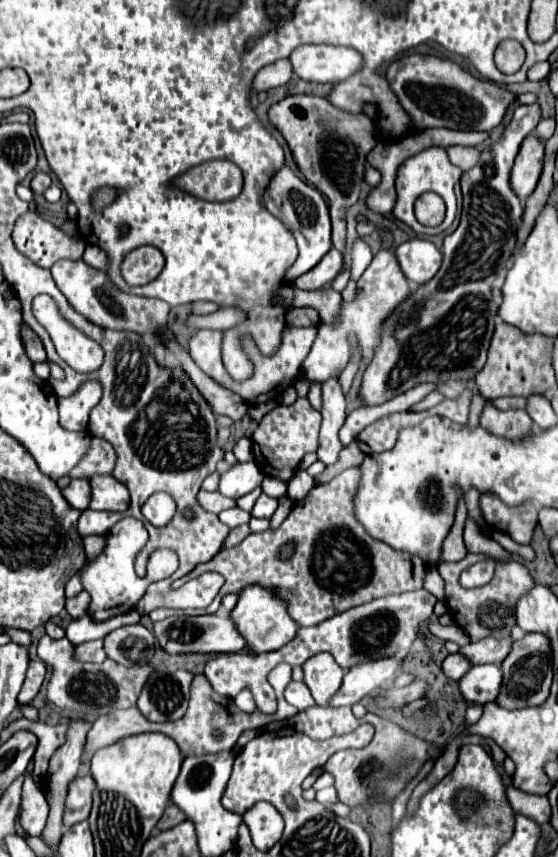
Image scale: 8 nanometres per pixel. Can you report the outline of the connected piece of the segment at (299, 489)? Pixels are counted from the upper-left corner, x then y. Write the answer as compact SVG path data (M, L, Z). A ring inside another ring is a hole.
M298 469L298 471L294 473L294 477L288 481L288 497L290 497L292 501L300 501L302 497L308 495L308 491L310 491L314 485L316 485L316 481L314 481L306 471Z

